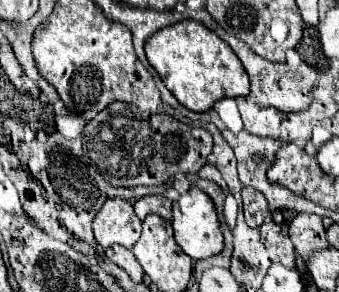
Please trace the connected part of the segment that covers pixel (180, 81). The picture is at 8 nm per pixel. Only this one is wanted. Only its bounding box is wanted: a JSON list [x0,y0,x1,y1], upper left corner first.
[144,20,248,112]

